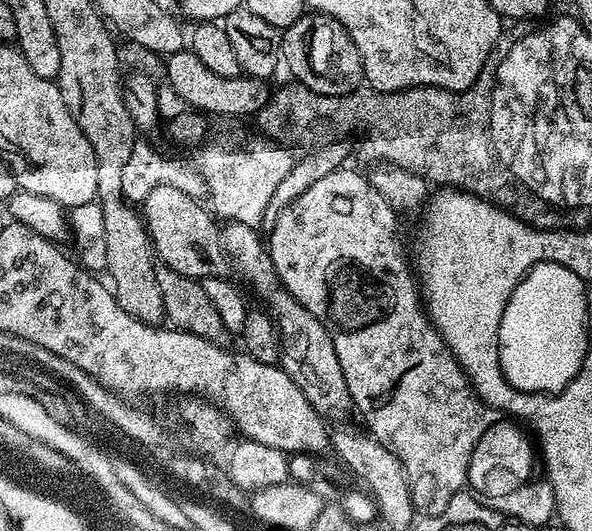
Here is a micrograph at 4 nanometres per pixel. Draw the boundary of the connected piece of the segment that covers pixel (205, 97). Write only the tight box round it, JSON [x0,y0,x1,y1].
[165,50,271,117]

